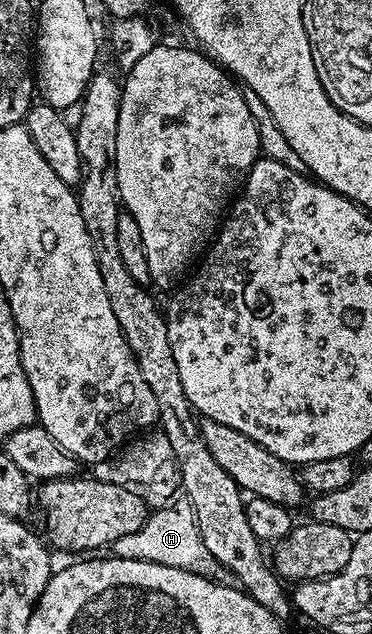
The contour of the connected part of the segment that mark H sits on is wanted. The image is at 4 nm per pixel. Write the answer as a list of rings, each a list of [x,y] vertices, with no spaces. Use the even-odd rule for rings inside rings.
[[[183,494],[176,495],[166,506],[154,509],[143,527],[135,534],[123,535],[117,539],[111,550],[118,559],[155,561],[157,564],[170,565],[173,568],[183,568],[185,572],[207,577],[228,588],[240,587],[235,574],[224,568],[207,550],[207,546],[203,545],[190,500]]]

